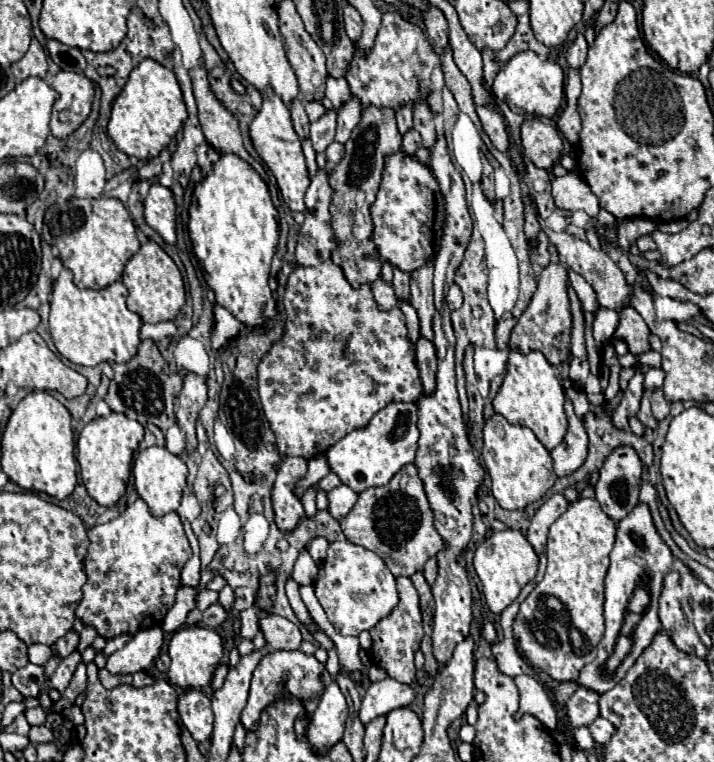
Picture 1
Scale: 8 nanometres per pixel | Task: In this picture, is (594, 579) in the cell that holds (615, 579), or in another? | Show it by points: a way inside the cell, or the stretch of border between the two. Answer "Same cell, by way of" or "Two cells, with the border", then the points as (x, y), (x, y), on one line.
Two cells, with the border (594, 659), (597, 656), (598, 644), (602, 641), (605, 632), (603, 609), (604, 578), (610, 565), (610, 552), (614, 547), (617, 523)

